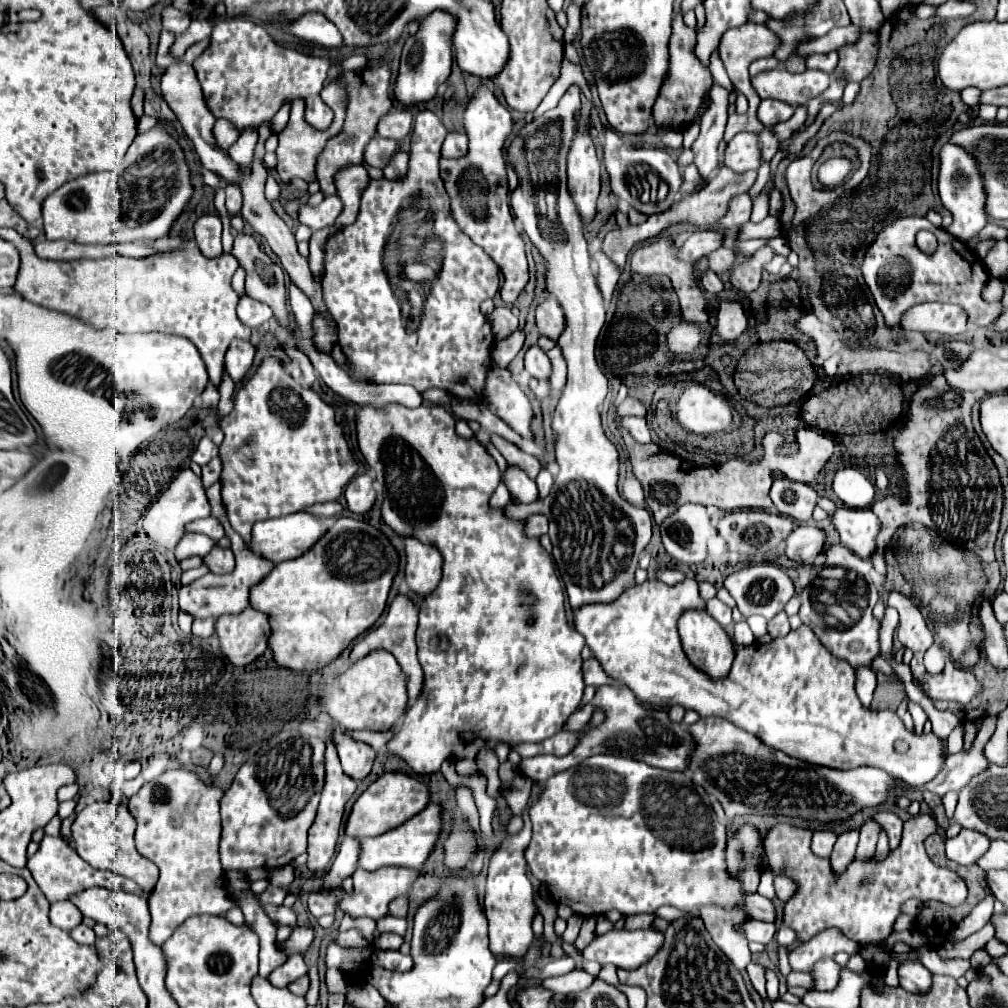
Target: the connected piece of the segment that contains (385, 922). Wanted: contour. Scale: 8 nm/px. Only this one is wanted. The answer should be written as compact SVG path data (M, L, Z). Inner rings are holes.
M383 917L376 921L377 928L380 933L393 932L404 937L407 930L407 922L405 918Z

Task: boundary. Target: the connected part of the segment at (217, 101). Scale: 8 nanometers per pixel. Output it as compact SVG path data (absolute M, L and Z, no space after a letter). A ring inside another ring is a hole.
M213 12L205 20L213 23L211 45L193 61L193 69L203 87L205 103L215 119L227 119L235 125L239 133L243 133L245 129L259 129L265 121L273 119L273 115L281 109L281 105L291 103L297 97L303 97L306 103L305 120L317 129L329 127L333 115L331 109L321 101L319 93L327 79L327 69L333 63L333 59L307 56L309 54L285 49L277 45L261 25L247 19L218 18Z

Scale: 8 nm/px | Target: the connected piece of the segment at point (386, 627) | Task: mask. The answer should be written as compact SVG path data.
M397 595L393 599L393 603L389 605L389 611L381 623L381 627L377 627L375 631L369 631L367 637L363 637L359 643L355 643L355 647L351 649L351 661L367 655L371 649L395 649L395 657L397 663L401 665L401 669L411 677L411 699L409 701L417 701L423 693L423 671L421 665L417 661L417 645L415 645L415 629L417 629L417 615L419 615L419 605L413 603L409 597L405 595Z

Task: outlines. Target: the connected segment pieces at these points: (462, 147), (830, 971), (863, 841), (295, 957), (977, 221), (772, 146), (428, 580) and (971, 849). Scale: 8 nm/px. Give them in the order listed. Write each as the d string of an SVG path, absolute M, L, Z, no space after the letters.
M449 133L443 141L443 149L441 155L443 157L465 157L469 151L469 139L465 133Z
M823 957L813 965L811 977L813 977L811 991L833 991L841 979L841 967L831 957Z
M874 821L866 822L860 829L859 845L855 851L855 861L863 861L875 853L882 826Z
M293 954L289 957L287 962L269 975L269 981L274 986L285 988L289 983L306 974L307 966L302 956L299 954Z
M945 143L939 151L937 189L939 189L941 203L953 215L953 223L947 231L965 243L975 239L987 223L987 213L983 209L983 185L979 181L979 169L975 169L975 159L969 153L963 153L963 149L959 149L957 145Z
M763 129L759 135L759 143L761 143L761 161L769 163L779 149L779 139L769 129Z
M405 537L405 577L411 591L419 593L421 597L429 595L437 583L441 581L443 557L439 549L431 543L423 543L417 537Z
M963 829L957 837L945 841L947 859L959 865L973 865L977 857L987 851L987 847L989 847L989 839L971 829Z

